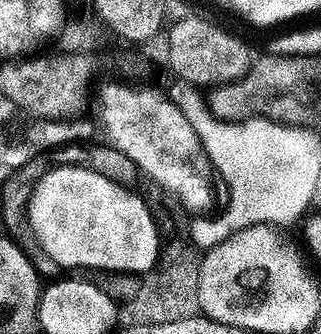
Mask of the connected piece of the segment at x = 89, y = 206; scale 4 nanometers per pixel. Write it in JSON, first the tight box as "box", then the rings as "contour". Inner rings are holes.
{"box":[28,166,160,276],"contour":[[[90,166],[58,167],[47,170],[46,174],[33,186],[28,204],[28,219],[34,235],[43,245],[45,256],[58,262],[62,269],[68,267],[95,267],[98,273],[129,273],[141,276],[159,265],[160,238],[159,224],[154,224],[150,207],[129,187],[121,187],[96,173]]]}

